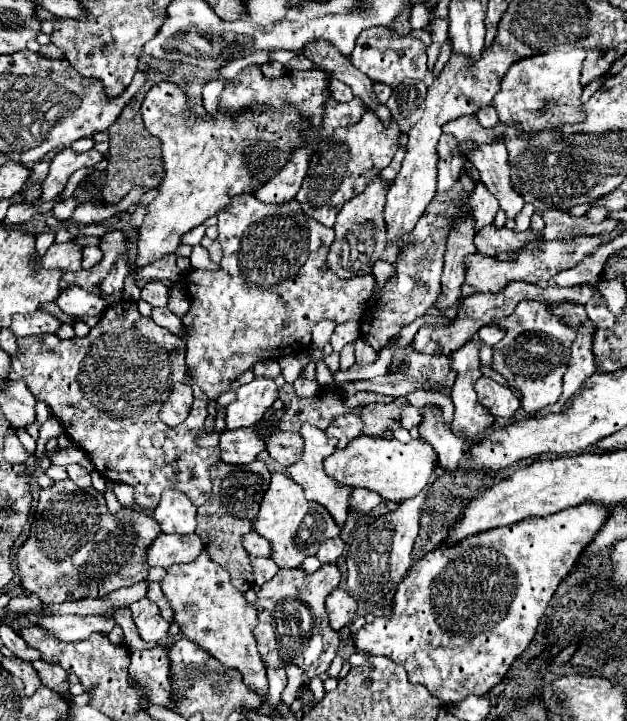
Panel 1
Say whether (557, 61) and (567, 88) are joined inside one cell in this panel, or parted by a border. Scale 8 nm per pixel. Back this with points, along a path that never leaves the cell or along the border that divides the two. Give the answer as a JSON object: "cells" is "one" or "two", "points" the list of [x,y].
{"cells":"one","points":[[562,75]]}

